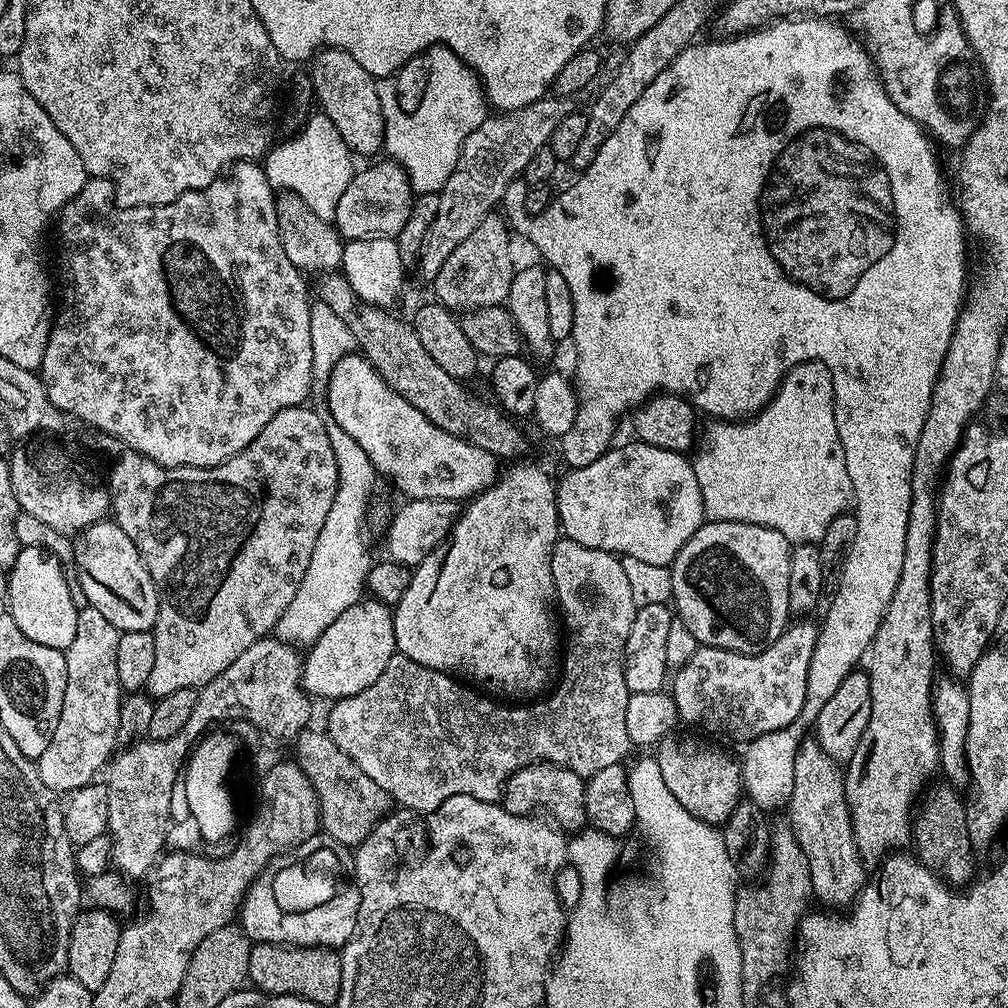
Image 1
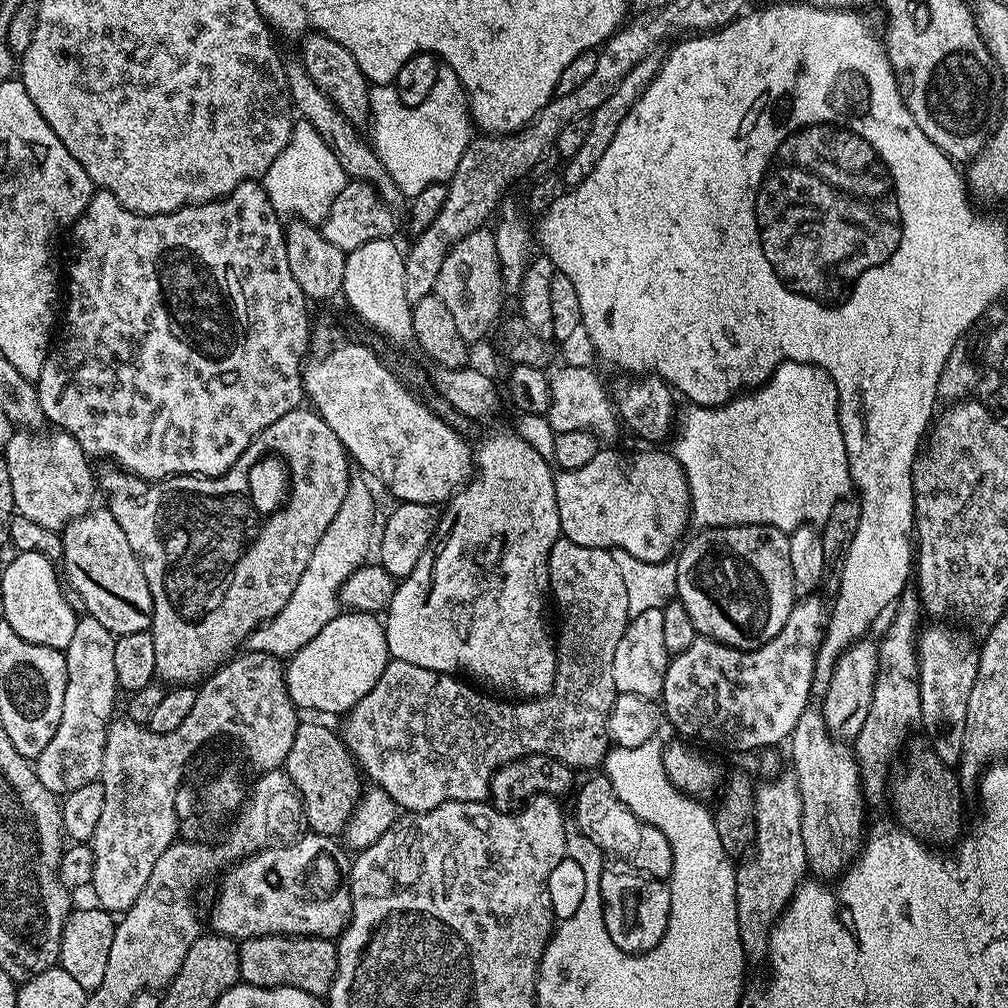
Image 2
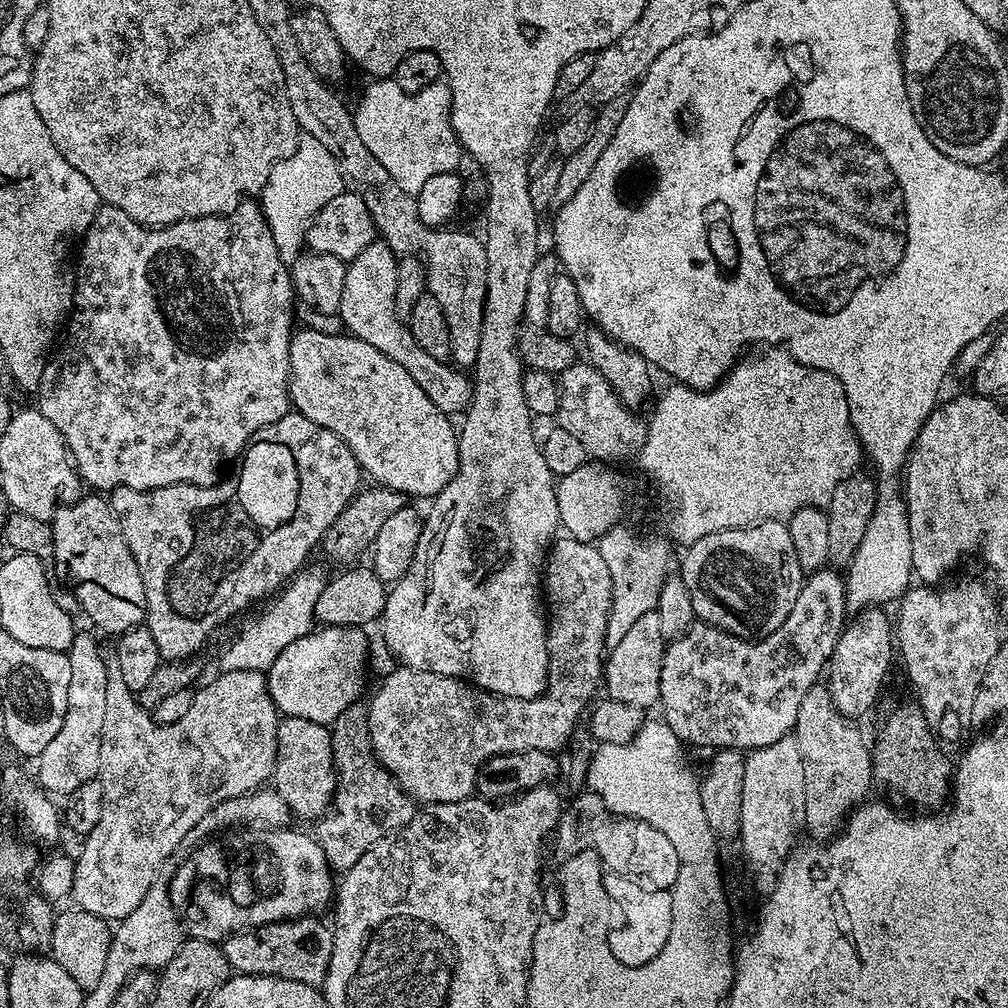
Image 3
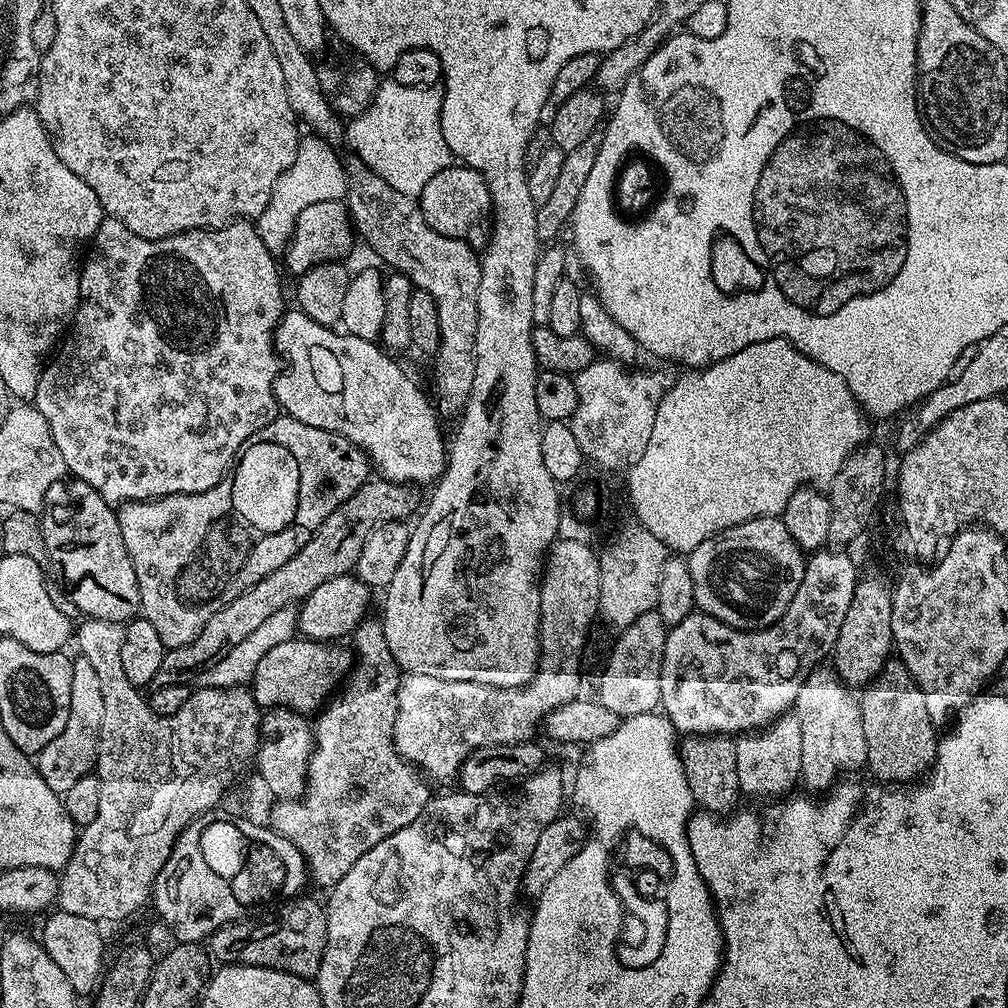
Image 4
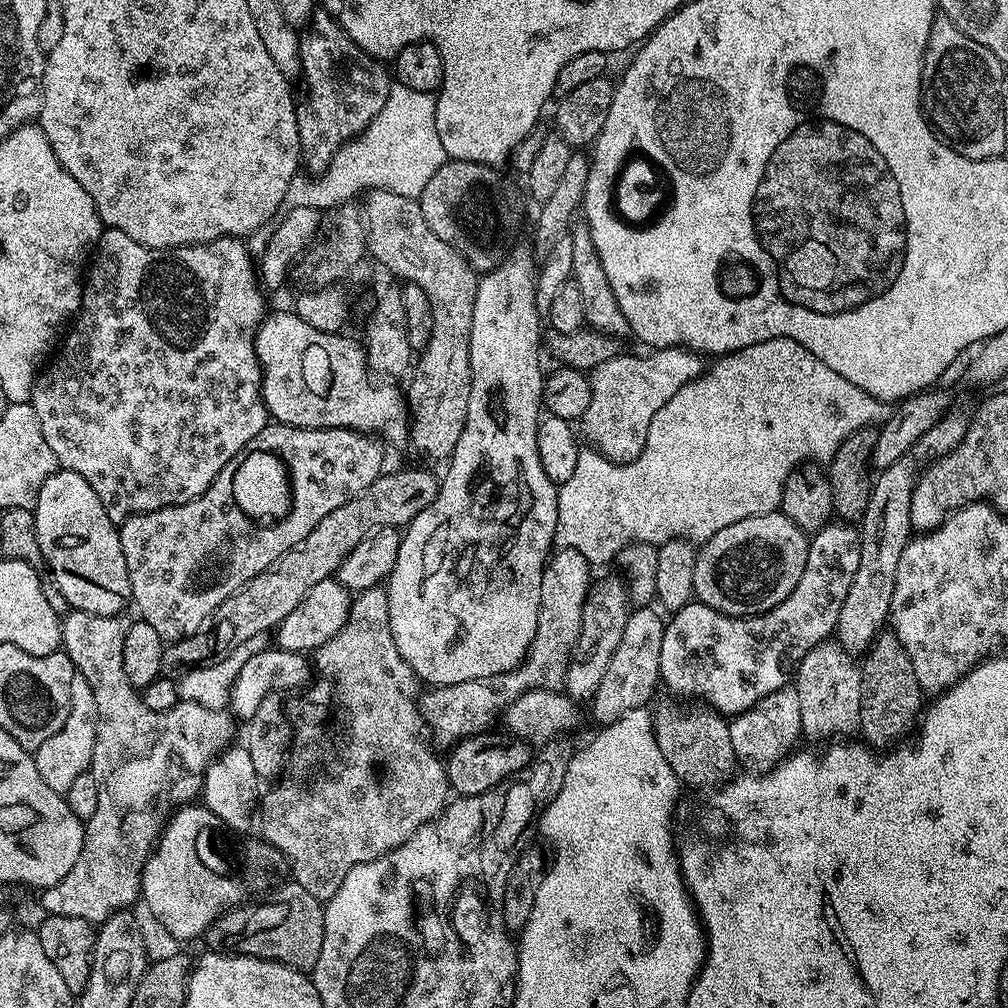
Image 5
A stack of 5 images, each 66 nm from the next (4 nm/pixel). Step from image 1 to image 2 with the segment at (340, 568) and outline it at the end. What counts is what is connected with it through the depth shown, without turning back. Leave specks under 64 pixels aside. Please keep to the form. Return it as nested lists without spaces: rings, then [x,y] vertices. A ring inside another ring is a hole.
[[[360,474],[353,475],[349,480],[346,498],[342,498],[342,506],[338,514],[334,514],[334,522],[330,522],[326,534],[318,538],[318,546],[314,546],[314,554],[294,594],[290,594],[290,602],[286,602],[286,606],[282,606],[274,618],[258,625],[249,634],[246,641],[249,653],[289,658],[302,650],[302,646],[306,646],[306,642],[310,642],[310,638],[314,638],[314,634],[318,634],[326,622],[338,615],[341,607],[340,587],[346,578],[350,578],[350,574],[354,574],[354,570],[369,559],[368,547],[374,544],[372,523],[376,520],[376,500],[367,483],[369,481]]]

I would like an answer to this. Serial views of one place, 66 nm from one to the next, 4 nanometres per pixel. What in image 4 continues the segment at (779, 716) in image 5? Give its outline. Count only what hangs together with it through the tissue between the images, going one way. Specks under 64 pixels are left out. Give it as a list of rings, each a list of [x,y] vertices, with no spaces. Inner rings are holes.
[[[794,714],[773,720],[767,728],[745,733],[734,742],[738,782],[743,795],[758,798],[783,797],[801,779],[802,730]]]

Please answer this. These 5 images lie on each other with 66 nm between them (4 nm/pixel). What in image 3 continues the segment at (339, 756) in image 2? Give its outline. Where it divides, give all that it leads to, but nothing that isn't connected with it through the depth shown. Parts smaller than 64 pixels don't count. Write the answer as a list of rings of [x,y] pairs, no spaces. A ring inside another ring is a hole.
[[[284,716],[278,726],[278,750],[276,751],[276,770],[274,790],[284,799],[293,817],[319,821],[332,806],[332,797],[336,795],[336,763],[332,757],[332,734],[325,725],[318,722],[306,722],[306,718]]]

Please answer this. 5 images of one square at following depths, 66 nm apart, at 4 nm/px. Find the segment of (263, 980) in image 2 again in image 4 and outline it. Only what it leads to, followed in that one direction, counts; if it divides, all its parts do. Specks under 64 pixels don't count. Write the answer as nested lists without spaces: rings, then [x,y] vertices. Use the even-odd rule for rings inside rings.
[[[308,894],[289,899],[282,904],[272,910],[277,912],[262,917],[256,928],[249,930],[249,940],[244,940],[241,944],[239,923],[222,926],[213,936],[208,937],[207,951],[215,959],[217,956],[221,965],[249,964],[259,968],[273,968],[279,972],[300,976],[304,980],[312,980],[322,966],[322,954],[326,950],[328,913],[325,905],[321,901],[319,904],[318,901],[311,900]]]

